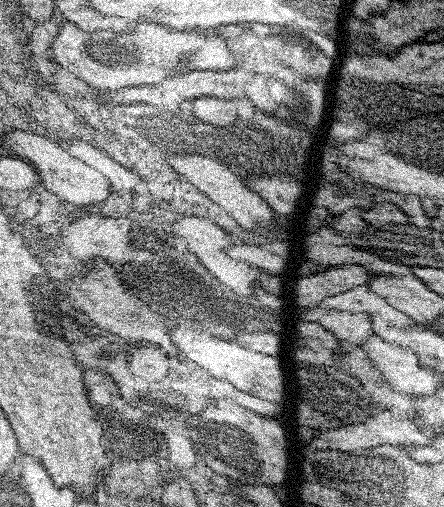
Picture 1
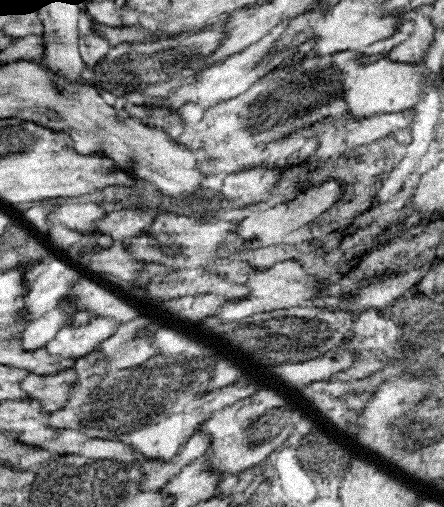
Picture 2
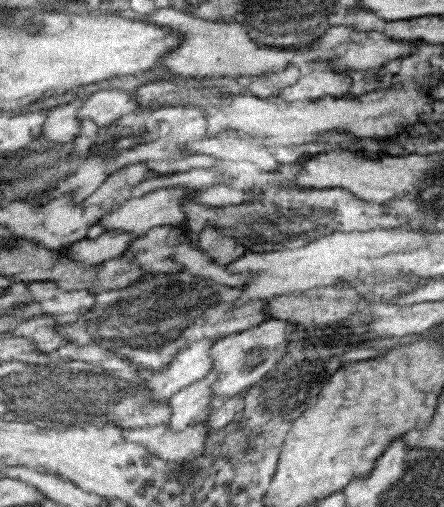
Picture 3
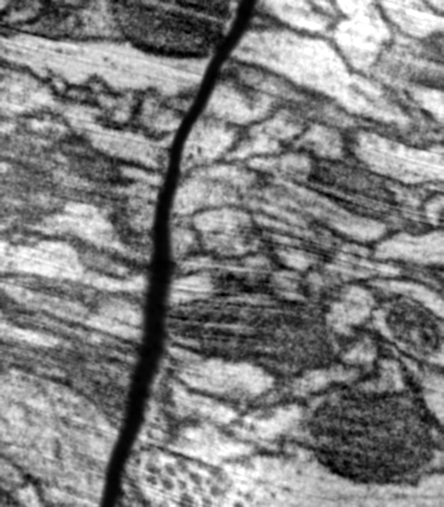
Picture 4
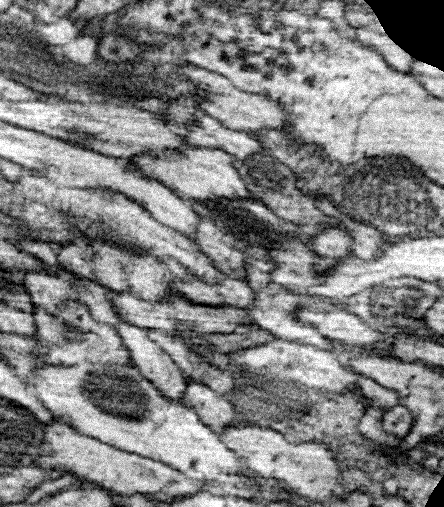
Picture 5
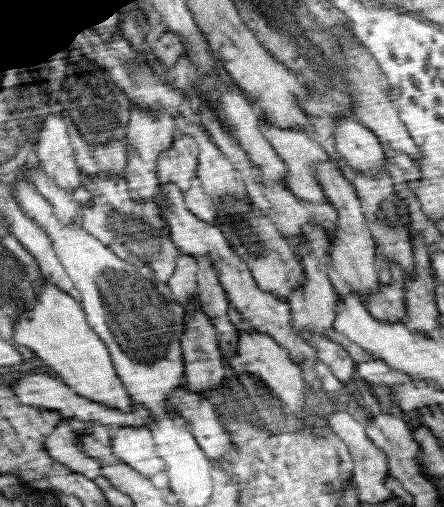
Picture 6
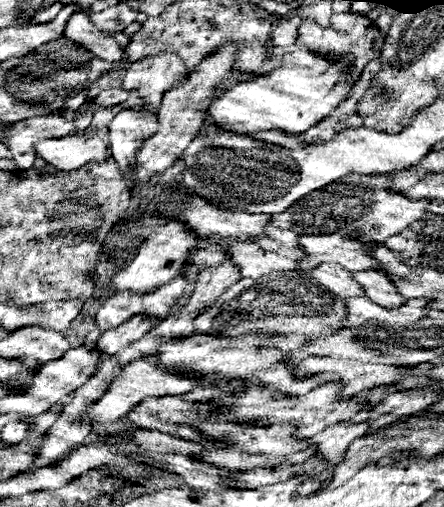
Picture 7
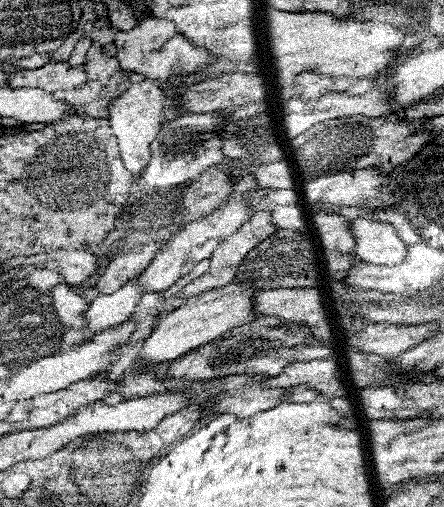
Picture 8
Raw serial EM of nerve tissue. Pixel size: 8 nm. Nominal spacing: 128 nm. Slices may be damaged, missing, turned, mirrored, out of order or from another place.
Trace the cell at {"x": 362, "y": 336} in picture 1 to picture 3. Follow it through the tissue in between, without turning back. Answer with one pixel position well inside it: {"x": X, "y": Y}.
{"x": 112, "y": 244}

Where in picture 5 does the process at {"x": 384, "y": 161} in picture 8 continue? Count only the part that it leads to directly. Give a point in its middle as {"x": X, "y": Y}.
{"x": 70, "y": 335}

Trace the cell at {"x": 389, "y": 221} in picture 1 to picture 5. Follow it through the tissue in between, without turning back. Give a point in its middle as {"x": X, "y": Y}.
{"x": 214, "y": 409}

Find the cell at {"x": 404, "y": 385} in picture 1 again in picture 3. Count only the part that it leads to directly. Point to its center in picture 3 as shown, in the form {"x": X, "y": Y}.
{"x": 69, "y": 306}

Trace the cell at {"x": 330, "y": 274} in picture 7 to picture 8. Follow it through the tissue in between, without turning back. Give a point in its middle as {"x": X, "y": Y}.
{"x": 326, "y": 230}

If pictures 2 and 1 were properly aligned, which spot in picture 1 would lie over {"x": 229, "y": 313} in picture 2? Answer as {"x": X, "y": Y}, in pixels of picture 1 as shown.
{"x": 212, "y": 267}

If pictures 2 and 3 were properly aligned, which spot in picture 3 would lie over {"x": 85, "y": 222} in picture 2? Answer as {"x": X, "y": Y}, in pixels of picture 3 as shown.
{"x": 92, "y": 114}

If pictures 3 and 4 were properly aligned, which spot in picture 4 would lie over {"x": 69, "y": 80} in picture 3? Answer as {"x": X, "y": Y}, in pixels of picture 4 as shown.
{"x": 366, "y": 114}

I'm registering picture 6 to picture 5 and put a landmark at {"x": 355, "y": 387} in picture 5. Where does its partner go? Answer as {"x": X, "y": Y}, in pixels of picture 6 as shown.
{"x": 336, "y": 453}

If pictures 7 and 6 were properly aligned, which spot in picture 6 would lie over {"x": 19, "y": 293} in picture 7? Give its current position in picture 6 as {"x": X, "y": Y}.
{"x": 340, "y": 473}

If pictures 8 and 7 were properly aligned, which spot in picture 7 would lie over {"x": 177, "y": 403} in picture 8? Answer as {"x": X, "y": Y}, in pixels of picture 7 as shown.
{"x": 162, "y": 451}

